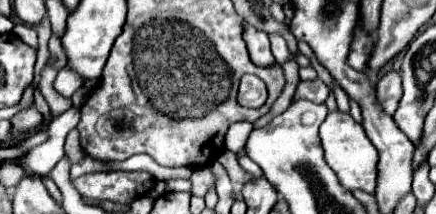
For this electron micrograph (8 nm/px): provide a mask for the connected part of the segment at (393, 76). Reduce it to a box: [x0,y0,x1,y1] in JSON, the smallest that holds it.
[376,70,402,115]

